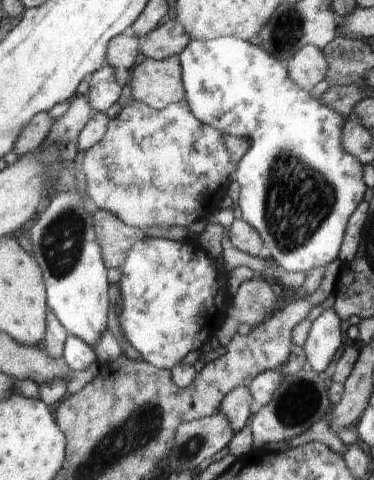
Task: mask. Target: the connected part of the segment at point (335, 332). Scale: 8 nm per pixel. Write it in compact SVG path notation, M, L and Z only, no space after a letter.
M330 305L312 321L303 349L307 363L320 374L324 373L336 350L342 345L341 323L340 316Z

